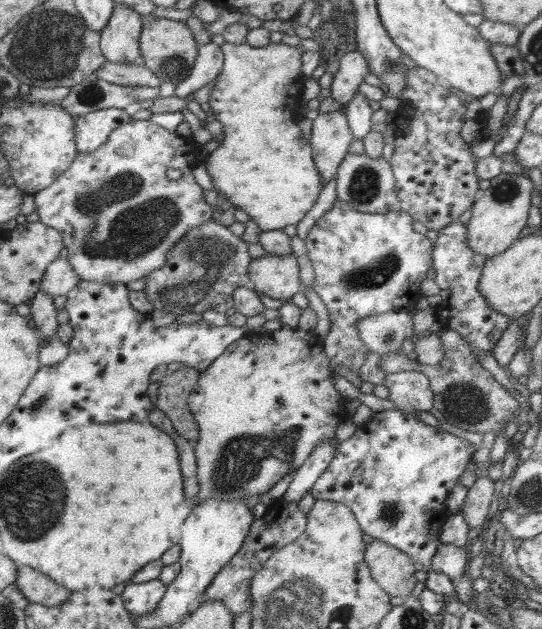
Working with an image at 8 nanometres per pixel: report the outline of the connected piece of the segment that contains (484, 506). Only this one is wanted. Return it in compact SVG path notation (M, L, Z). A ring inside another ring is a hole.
M484 475L479 476L475 484L469 488L463 504L463 515L469 523L469 528L482 526L485 522L495 496L494 485L494 481Z

